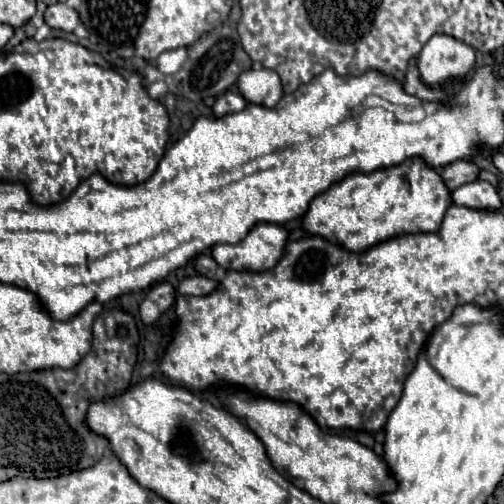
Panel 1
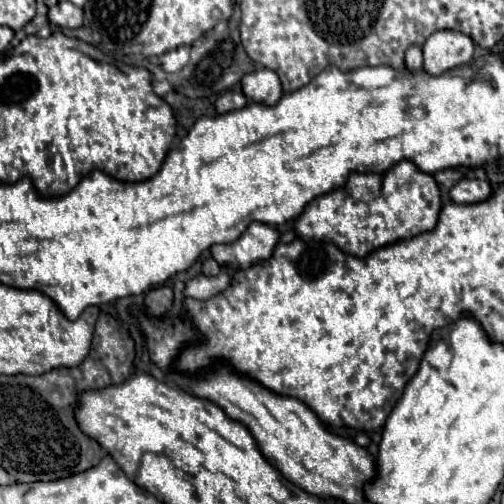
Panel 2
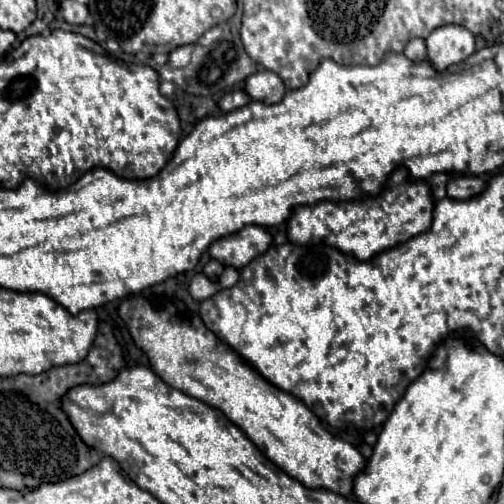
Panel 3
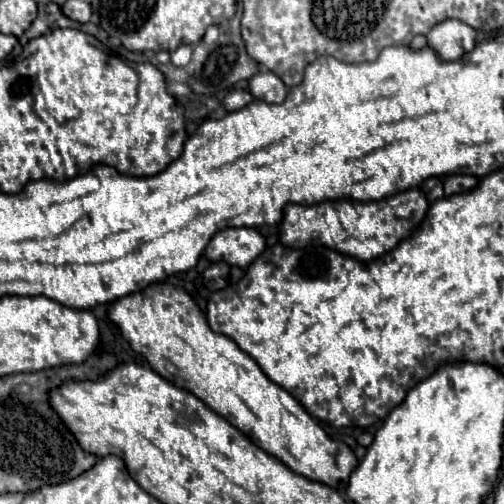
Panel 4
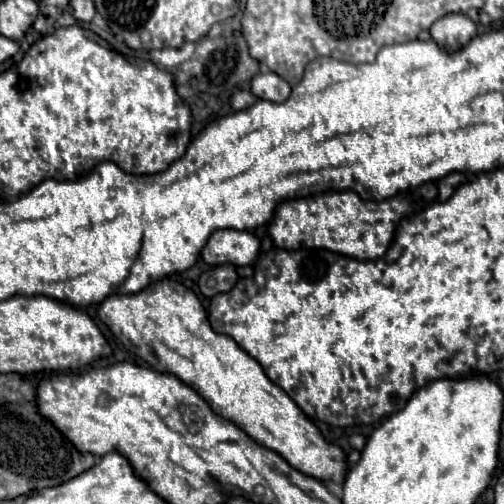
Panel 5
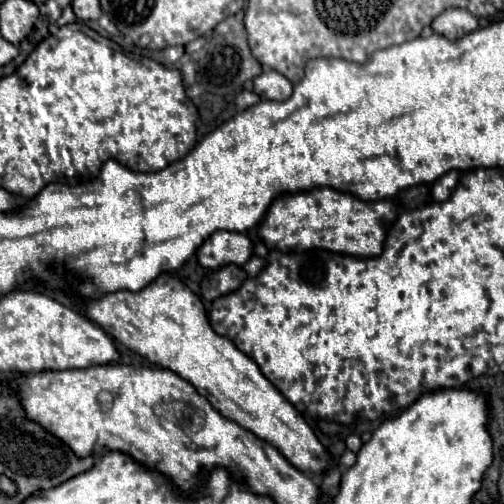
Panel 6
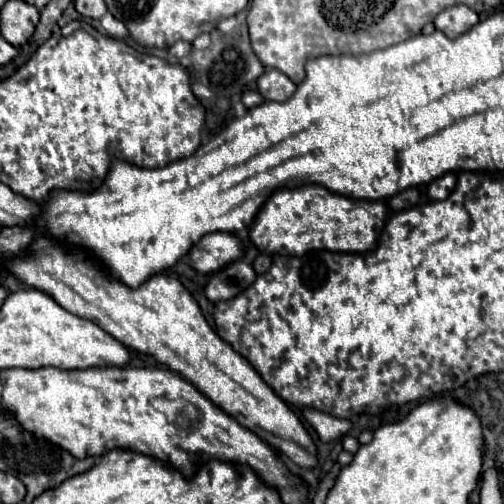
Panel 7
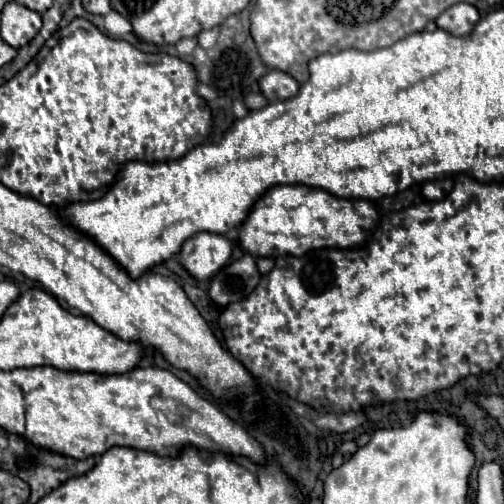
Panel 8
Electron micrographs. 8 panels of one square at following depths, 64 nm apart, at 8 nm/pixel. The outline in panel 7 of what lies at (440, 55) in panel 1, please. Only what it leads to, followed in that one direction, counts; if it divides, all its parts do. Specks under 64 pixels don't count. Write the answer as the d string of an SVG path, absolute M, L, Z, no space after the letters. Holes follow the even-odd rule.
M452 6L446 8L444 12L440 12L434 18L434 26L436 30L444 32L448 38L456 38L462 36L464 32L468 32L468 28L478 24L478 14L472 12L468 6Z

